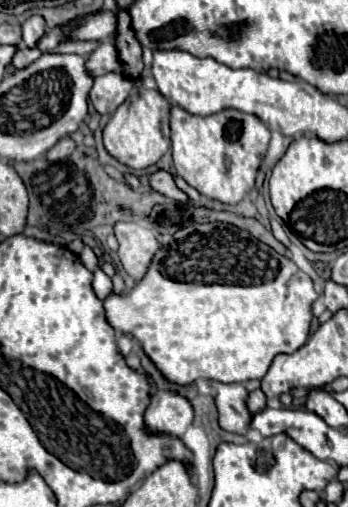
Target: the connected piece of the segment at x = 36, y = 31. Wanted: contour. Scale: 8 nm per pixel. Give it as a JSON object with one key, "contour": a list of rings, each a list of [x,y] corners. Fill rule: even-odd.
{"contour":[[[30,16],[24,24],[22,24],[22,46],[26,48],[36,48],[40,36],[46,34],[44,30],[44,18],[40,16]]]}

